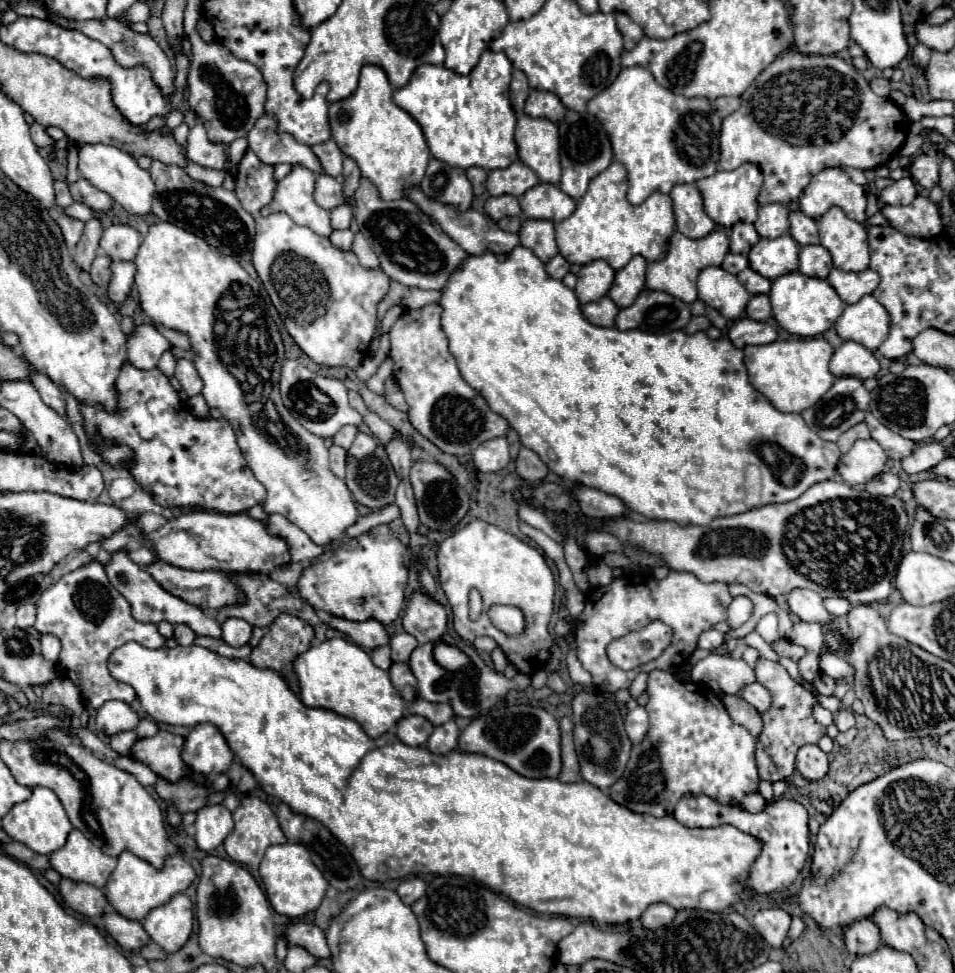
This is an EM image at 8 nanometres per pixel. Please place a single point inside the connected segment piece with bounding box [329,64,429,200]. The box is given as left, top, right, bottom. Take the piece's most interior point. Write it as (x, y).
(388, 145)

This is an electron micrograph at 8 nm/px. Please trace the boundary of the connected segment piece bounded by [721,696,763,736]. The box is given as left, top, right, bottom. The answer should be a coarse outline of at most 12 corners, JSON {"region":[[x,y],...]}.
{"region":[[723,696],[731,720],[761,734],[761,714],[739,696]]}

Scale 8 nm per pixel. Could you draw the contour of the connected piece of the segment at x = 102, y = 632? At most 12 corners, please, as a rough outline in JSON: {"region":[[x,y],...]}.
{"region":[[97,560],[37,600],[35,630],[55,634],[59,670],[87,708],[127,704],[107,658],[131,640],[165,646],[139,624]]}

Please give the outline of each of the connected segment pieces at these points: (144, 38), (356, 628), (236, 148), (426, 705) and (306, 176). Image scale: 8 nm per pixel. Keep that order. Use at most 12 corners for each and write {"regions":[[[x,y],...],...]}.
{"regions":[[[119,20],[51,22],[103,42],[123,68],[143,66],[165,98],[177,92],[175,72],[149,34]],[[331,616],[329,628],[347,634],[357,646],[373,650],[389,644],[377,620],[351,622]],[[239,138],[229,146],[229,160],[235,172],[247,152],[247,140]],[[423,698],[409,704],[409,712],[425,716],[433,726],[453,718],[449,704]],[[293,166],[263,214],[331,236],[329,210],[313,200],[315,174]]]}

